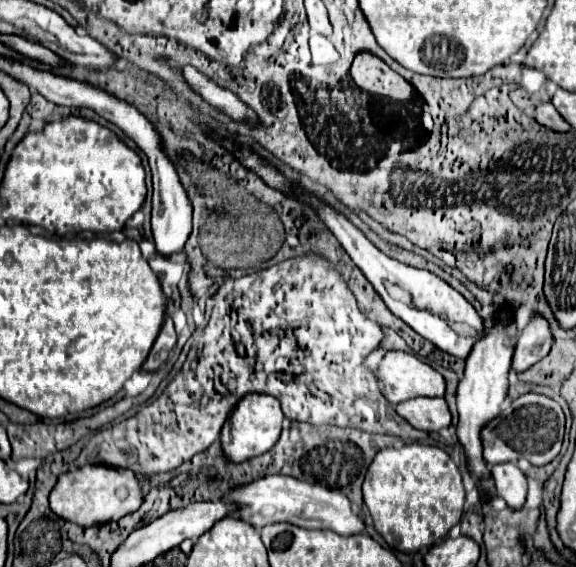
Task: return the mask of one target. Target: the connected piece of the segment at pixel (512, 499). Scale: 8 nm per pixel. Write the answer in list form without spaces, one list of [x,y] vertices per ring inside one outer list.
[[[502,463],[492,467],[496,483],[496,495],[502,497],[508,507],[520,509],[526,501],[526,475],[514,463]]]

